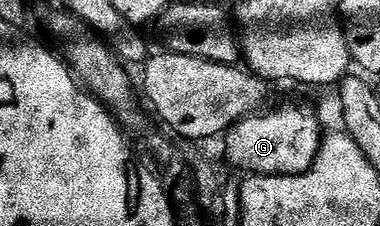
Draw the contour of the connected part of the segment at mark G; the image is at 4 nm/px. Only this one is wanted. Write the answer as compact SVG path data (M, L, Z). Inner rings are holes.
M284 104L273 112L244 117L223 137L224 152L228 160L244 174L253 176L297 176L309 172L320 152L320 120L312 108L304 104Z

